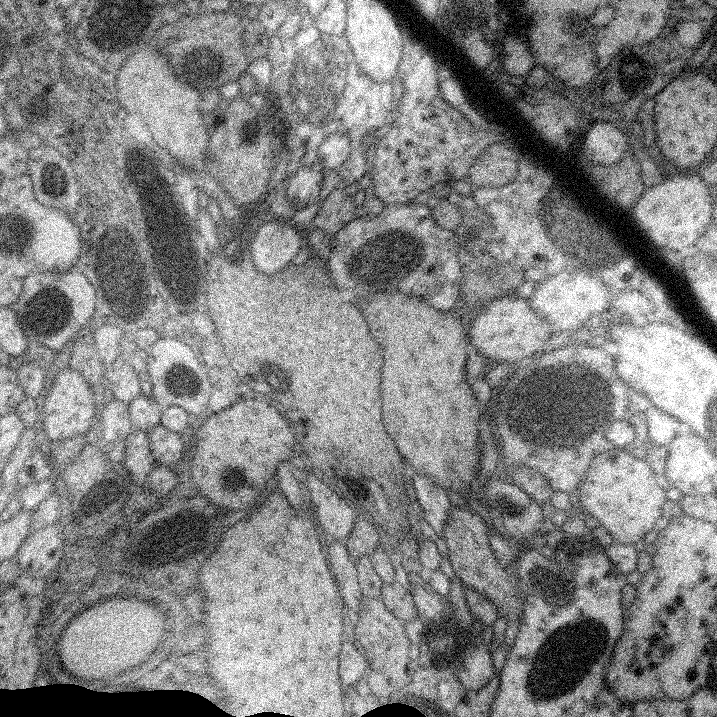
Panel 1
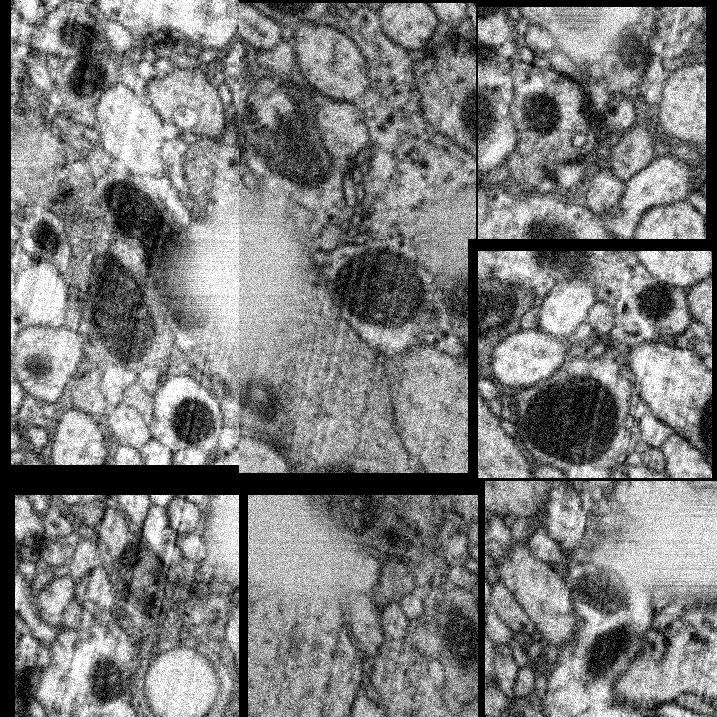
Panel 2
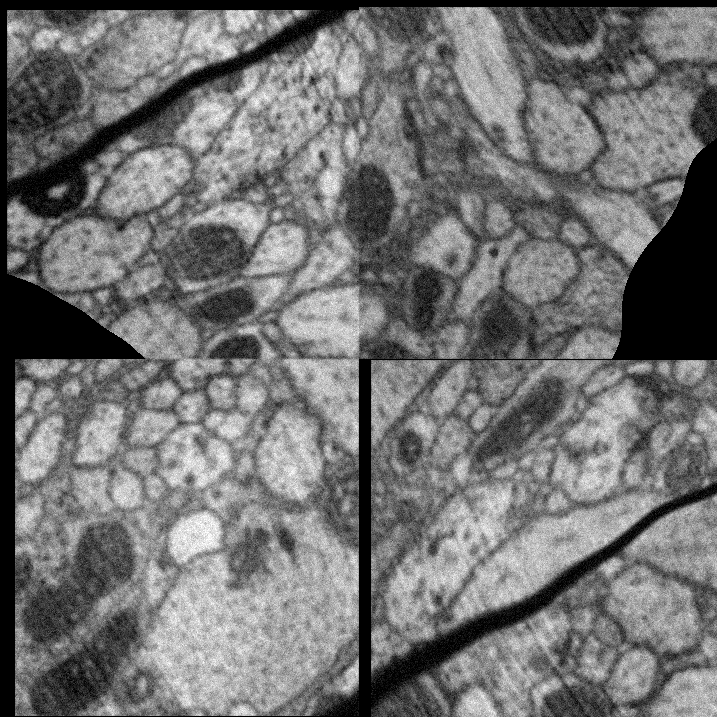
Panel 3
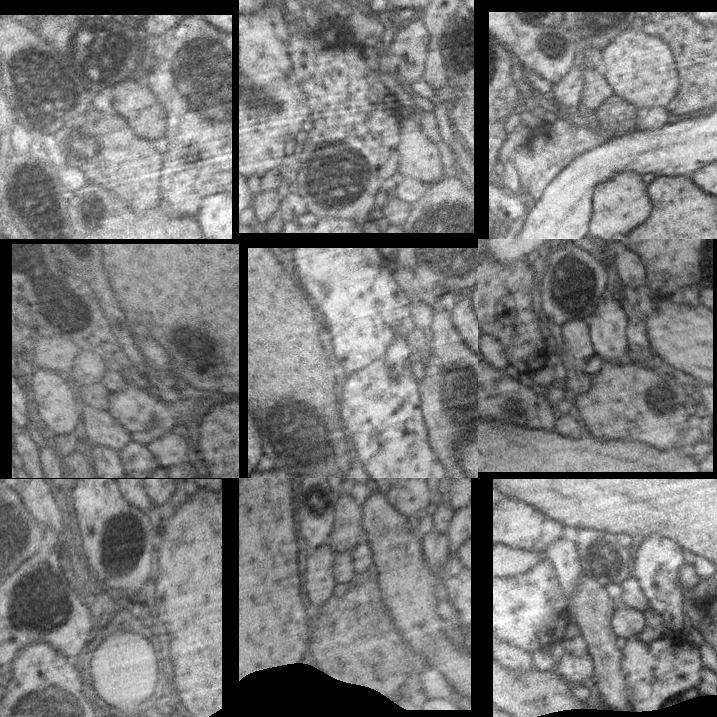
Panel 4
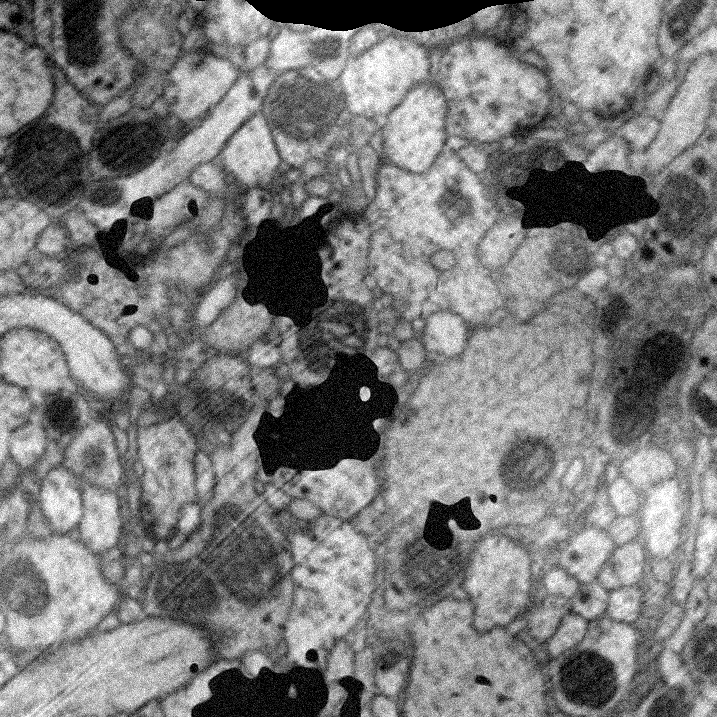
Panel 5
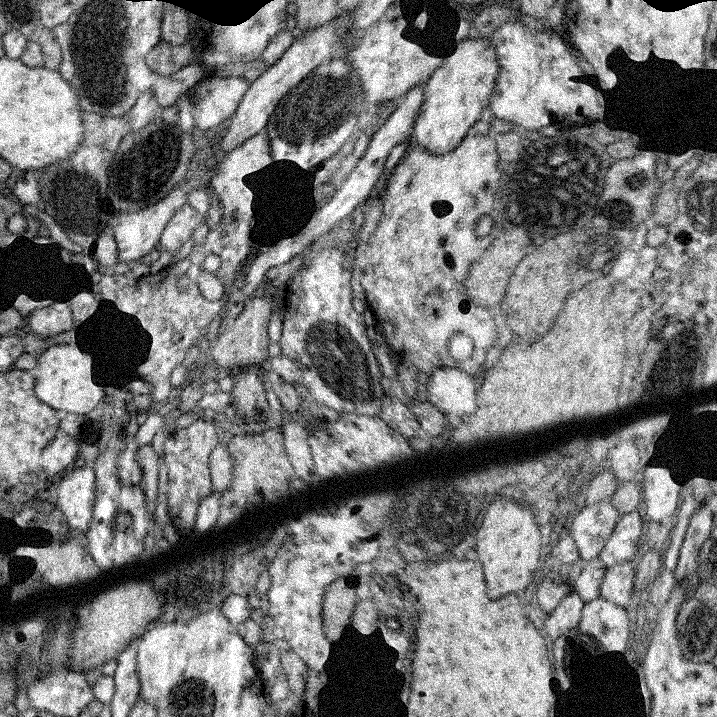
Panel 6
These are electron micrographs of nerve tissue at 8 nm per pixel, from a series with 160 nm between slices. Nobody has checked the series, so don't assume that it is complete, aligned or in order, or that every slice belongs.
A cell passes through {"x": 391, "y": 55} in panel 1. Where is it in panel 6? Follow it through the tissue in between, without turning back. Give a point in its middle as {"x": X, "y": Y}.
{"x": 456, "y": 96}

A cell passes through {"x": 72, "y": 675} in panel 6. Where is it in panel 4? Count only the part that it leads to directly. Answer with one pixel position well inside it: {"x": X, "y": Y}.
{"x": 656, "y": 564}

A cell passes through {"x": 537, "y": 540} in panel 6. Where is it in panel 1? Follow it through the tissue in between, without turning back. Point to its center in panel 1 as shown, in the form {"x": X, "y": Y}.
{"x": 236, "y": 450}

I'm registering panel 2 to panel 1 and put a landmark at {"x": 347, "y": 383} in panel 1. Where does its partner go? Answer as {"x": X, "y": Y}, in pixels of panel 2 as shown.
{"x": 361, "y": 409}

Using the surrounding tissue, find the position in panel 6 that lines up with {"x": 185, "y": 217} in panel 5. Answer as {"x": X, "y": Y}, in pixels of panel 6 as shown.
{"x": 194, "y": 240}

